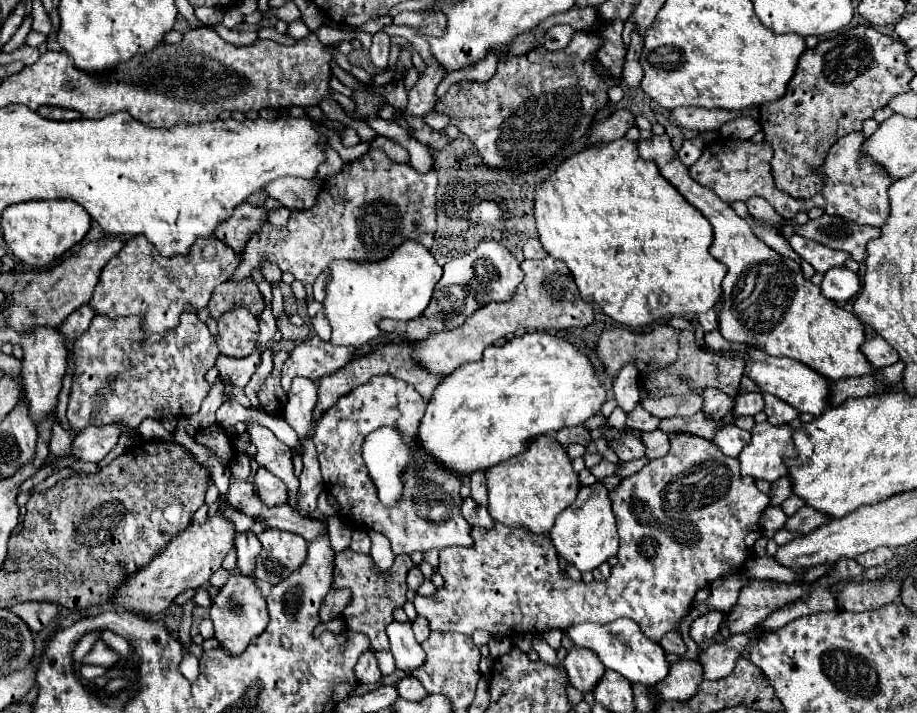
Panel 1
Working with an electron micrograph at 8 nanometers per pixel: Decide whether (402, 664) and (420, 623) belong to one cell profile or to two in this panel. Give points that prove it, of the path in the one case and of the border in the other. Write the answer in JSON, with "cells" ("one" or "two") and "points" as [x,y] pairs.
{"cells":"two","points":[[410,622],[415,638],[421,643]]}

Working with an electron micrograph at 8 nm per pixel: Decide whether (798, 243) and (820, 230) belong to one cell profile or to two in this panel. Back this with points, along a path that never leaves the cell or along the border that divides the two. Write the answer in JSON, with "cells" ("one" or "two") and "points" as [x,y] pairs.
{"cells":"two","points":[[792,232],[803,235],[805,238],[816,240],[829,248],[844,250],[850,254],[850,257]]}

